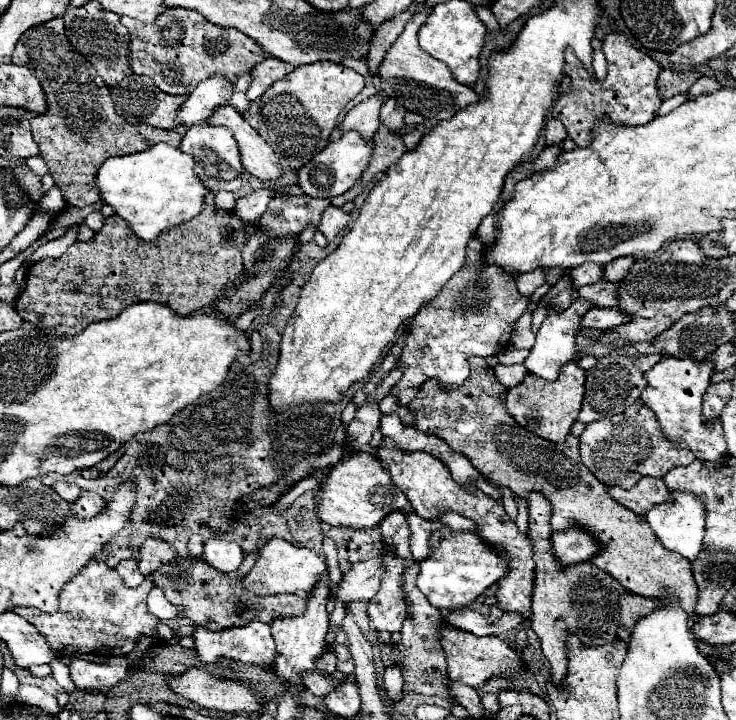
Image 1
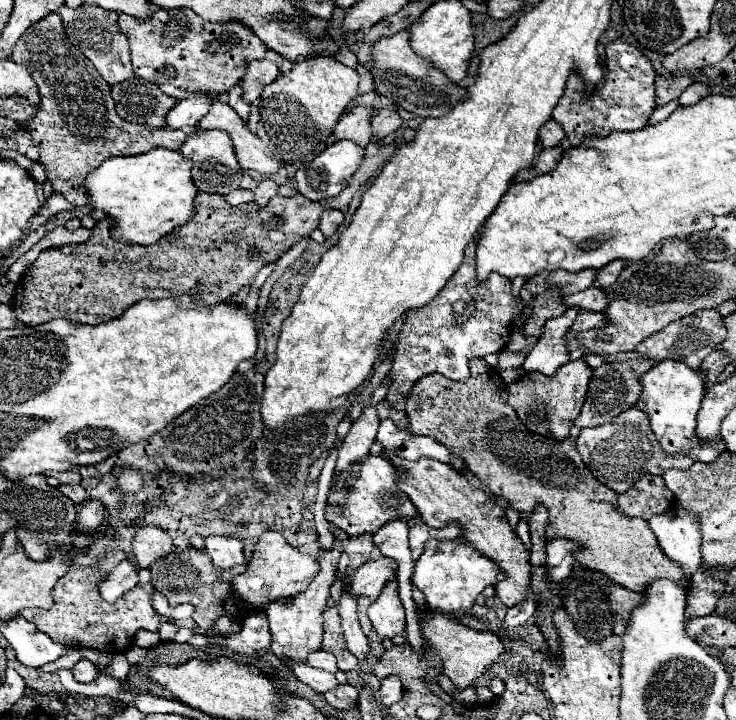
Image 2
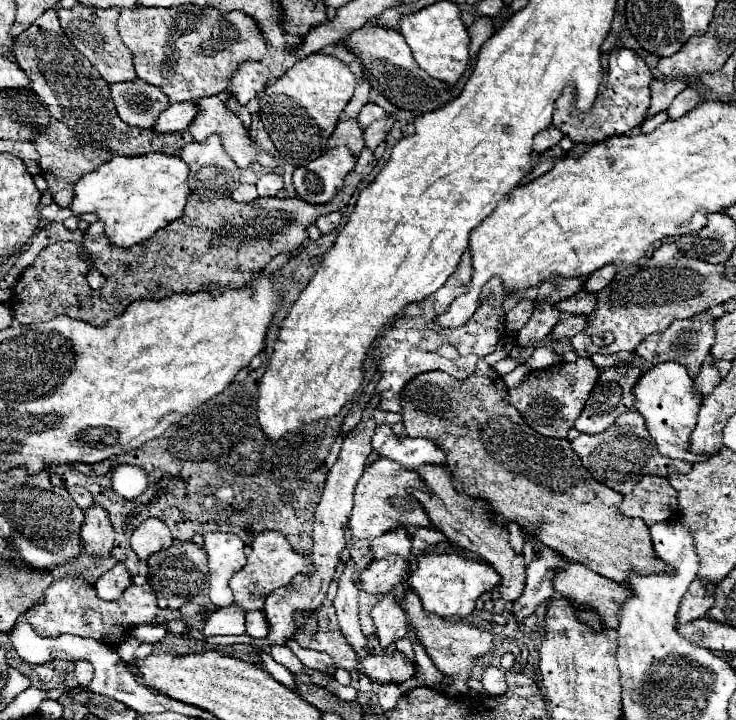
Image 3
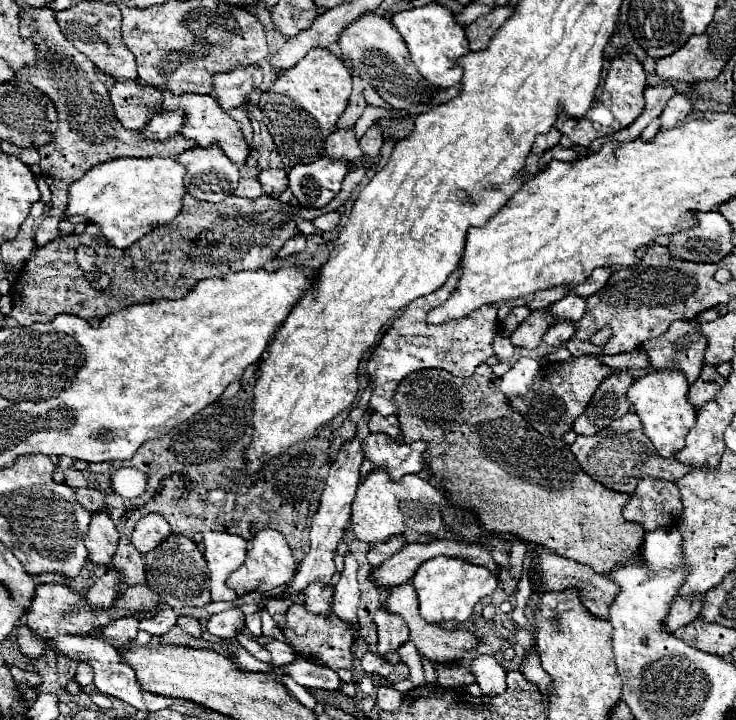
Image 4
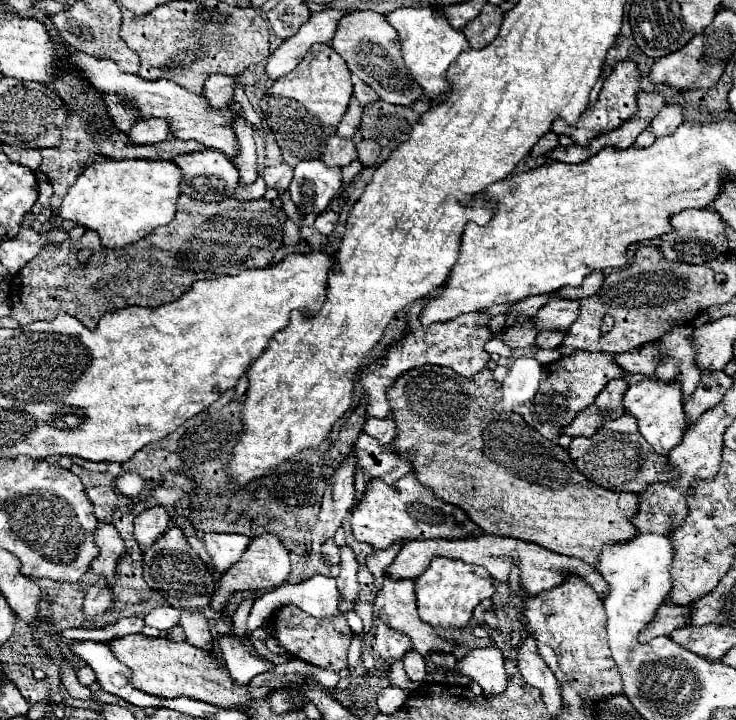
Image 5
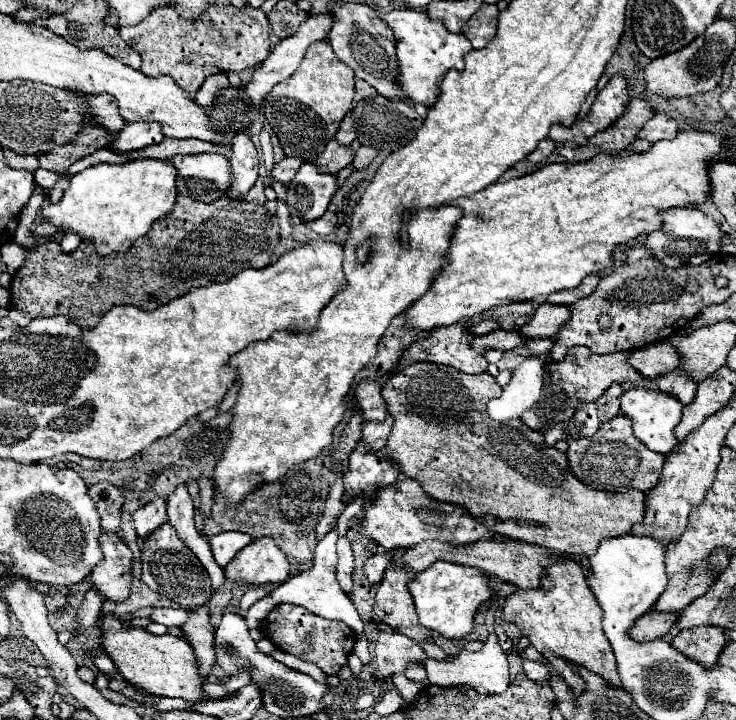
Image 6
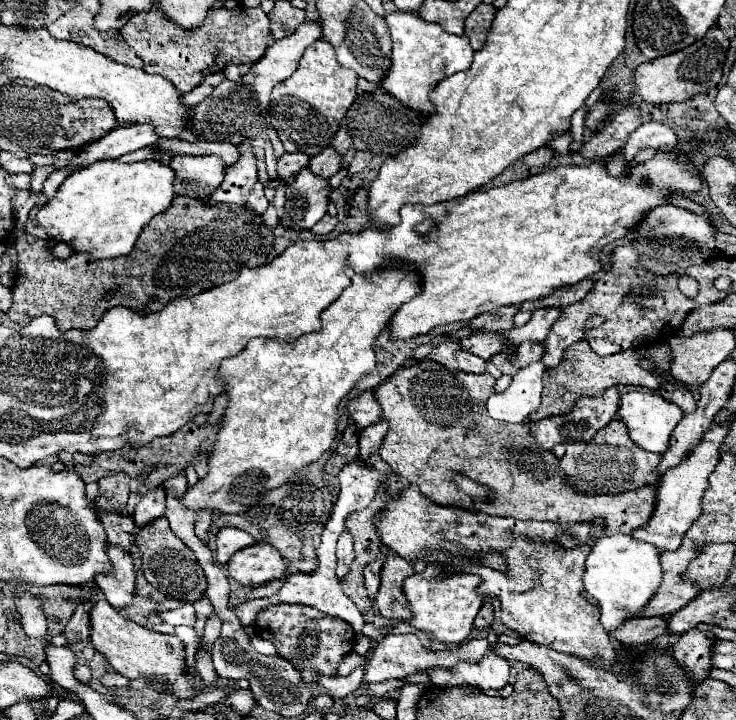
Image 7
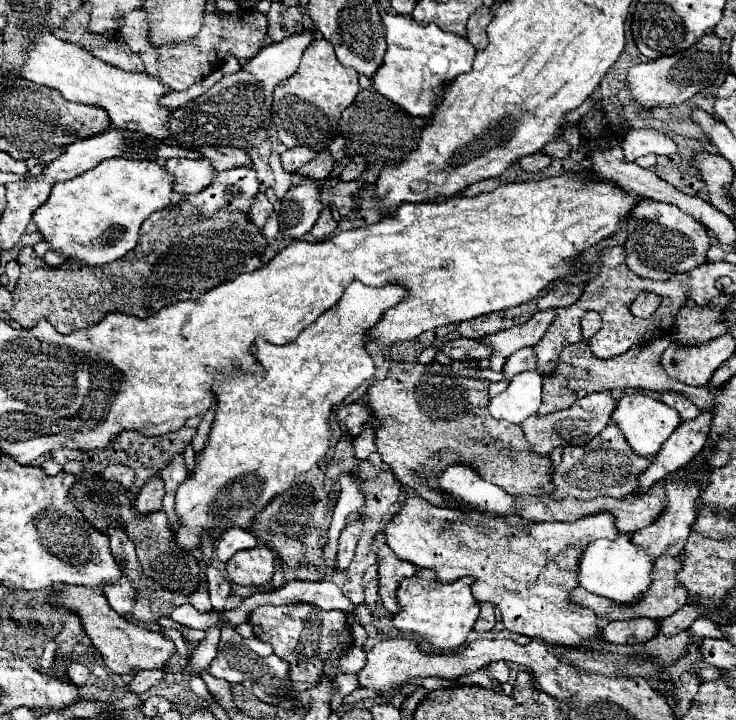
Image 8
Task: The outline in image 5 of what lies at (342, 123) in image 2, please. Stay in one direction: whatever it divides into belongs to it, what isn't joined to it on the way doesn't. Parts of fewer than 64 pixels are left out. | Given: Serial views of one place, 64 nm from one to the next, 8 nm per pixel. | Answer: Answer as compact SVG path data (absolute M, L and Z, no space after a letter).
M332 134L328 138L328 144L322 154L322 162L326 162L330 168L344 168L356 158L358 154L356 154L356 144L352 138L342 138L338 134Z

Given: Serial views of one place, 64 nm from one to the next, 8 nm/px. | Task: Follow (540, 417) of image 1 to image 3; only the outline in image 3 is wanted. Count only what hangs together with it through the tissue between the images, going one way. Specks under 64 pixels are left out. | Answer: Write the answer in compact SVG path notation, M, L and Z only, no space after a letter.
M578 358L574 364L560 364L548 370L534 370L520 386L508 392L510 402L532 430L550 438L566 438L588 400L592 384L596 384L596 376L598 368L590 358Z

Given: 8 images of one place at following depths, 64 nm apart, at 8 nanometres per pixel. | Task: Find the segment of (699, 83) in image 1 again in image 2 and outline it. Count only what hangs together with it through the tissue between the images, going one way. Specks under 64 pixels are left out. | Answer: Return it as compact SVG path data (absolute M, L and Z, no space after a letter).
M696 80L692 86L686 88L686 92L680 96L680 106L688 106L688 104L696 104L698 100L702 100L704 96L710 94L710 86L706 82Z

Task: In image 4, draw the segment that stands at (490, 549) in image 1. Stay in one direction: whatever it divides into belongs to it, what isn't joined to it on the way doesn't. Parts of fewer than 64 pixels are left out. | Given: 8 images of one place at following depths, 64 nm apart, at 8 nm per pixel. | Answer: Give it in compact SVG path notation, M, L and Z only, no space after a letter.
M436 556L426 560L412 576L412 586L416 588L420 600L420 616L428 622L464 622L470 618L476 602L486 594L492 594L498 586L498 576L484 566L470 564L452 556Z

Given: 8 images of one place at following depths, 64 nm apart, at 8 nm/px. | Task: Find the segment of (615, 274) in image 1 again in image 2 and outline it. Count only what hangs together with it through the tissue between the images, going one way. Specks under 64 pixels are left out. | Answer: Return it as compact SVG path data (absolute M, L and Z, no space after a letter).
M612 260L612 264L606 264L604 268L600 268L600 270L598 270L596 284L600 284L602 288L612 286L612 284L618 280L620 272L624 270L624 266L626 266L626 262L624 262L624 260Z

